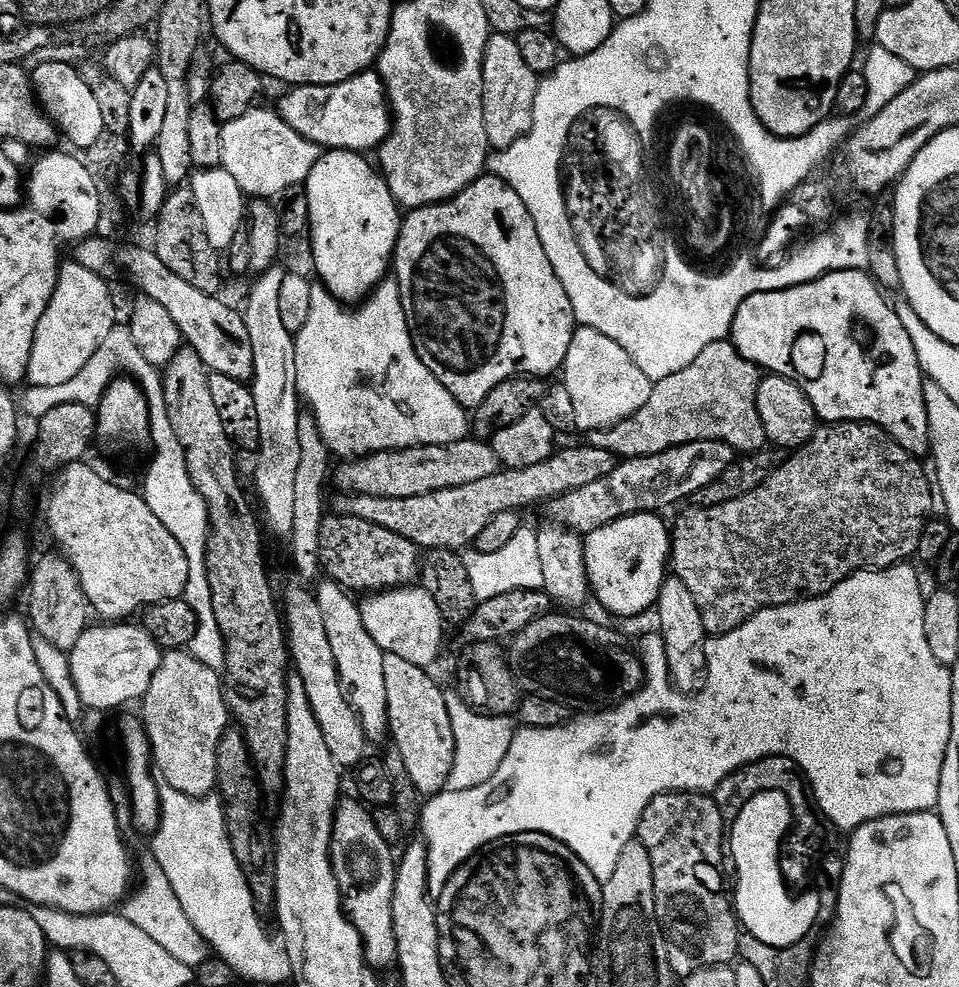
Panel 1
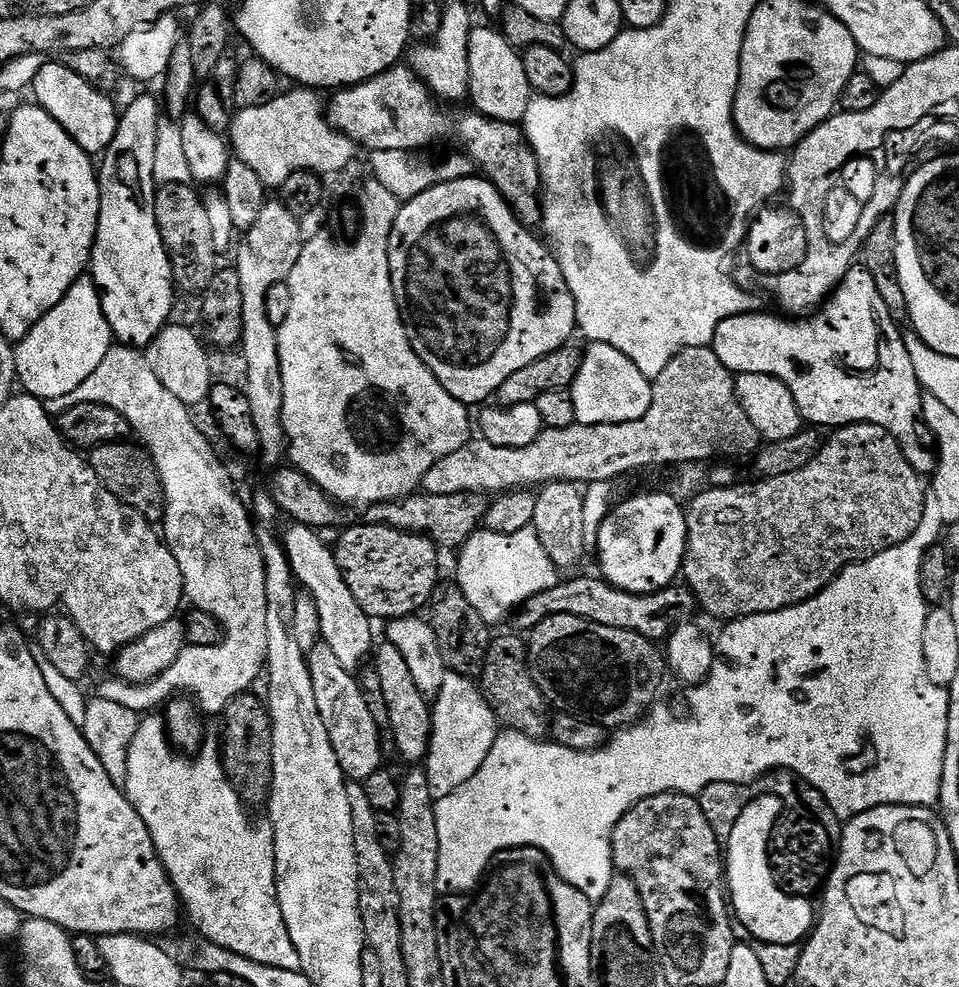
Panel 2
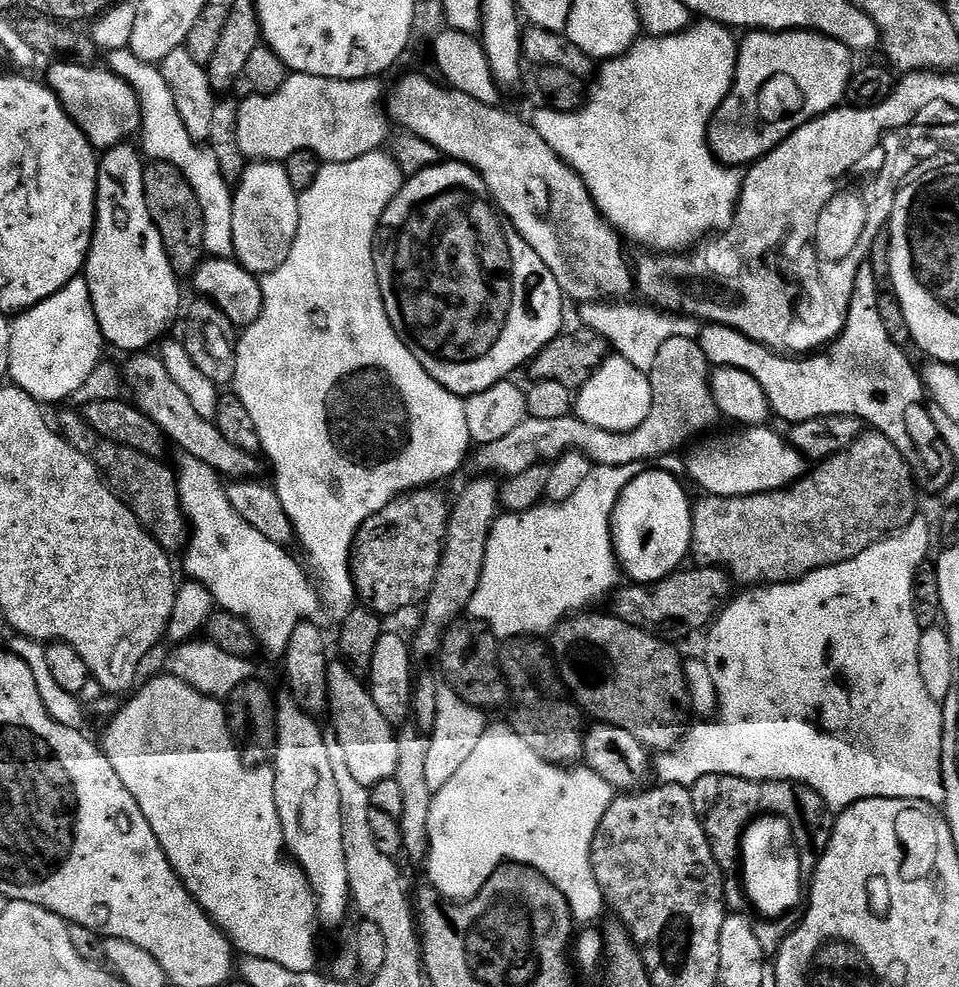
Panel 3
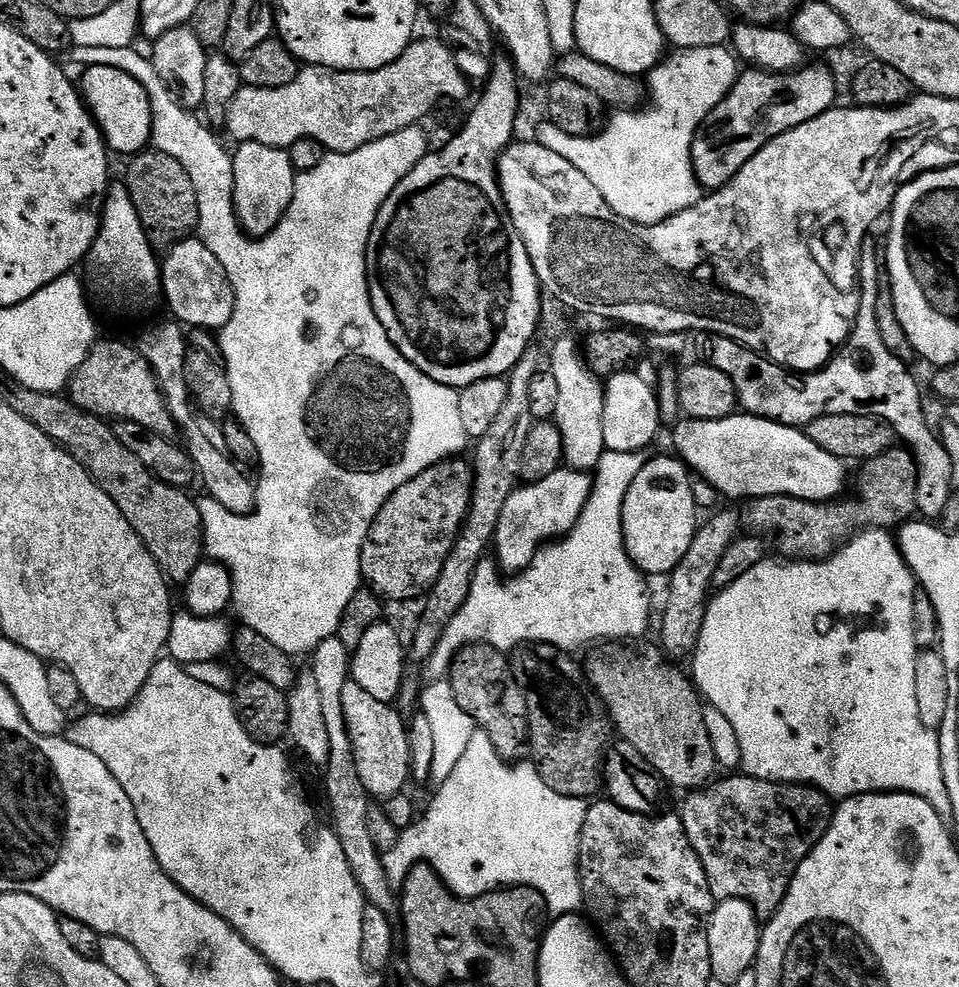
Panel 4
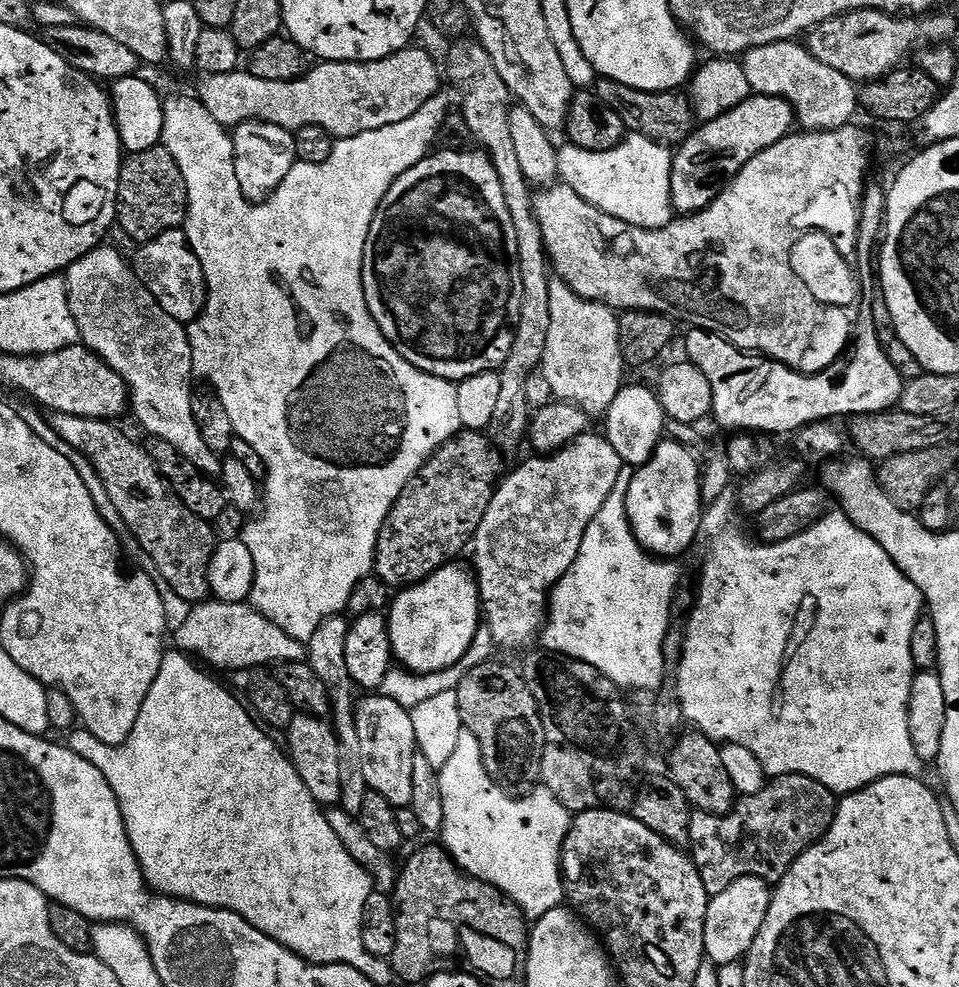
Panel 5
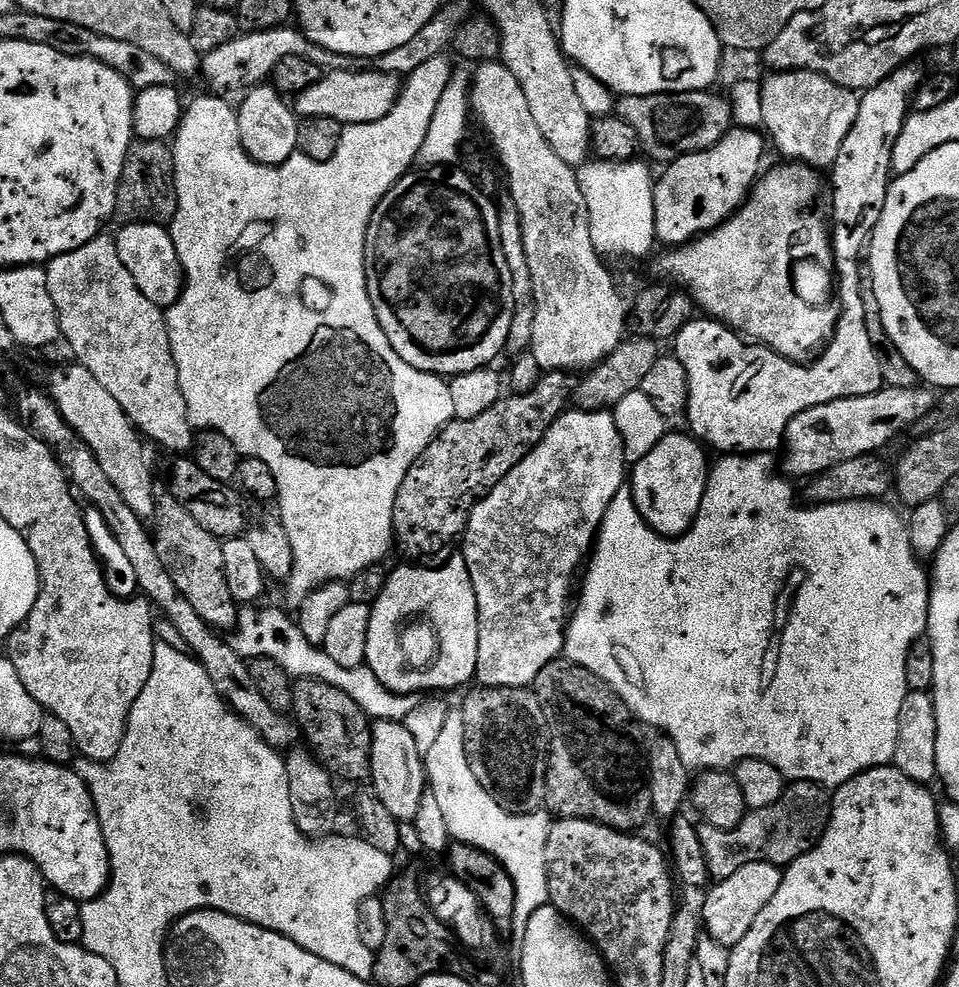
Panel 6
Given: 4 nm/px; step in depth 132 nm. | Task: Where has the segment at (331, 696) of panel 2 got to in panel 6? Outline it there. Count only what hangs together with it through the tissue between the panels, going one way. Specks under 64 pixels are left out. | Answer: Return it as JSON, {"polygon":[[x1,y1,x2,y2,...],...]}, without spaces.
{"polygon":[[377,720,372,726,372,791,382,798,390,814,401,822,415,821,424,793,429,791,426,764,418,752,414,737,400,720]]}

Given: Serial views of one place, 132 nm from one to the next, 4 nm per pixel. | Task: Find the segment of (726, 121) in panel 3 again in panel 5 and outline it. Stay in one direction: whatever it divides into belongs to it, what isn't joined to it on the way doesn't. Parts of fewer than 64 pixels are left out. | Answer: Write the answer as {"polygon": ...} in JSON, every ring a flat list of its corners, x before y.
{"polygon":[[755,94,734,106,734,110,703,121,675,149,670,174,673,209,680,214,691,214,710,206,710,202,724,193,724,187,739,174,742,166,750,162,750,158,789,135,796,123,796,112,790,101]]}

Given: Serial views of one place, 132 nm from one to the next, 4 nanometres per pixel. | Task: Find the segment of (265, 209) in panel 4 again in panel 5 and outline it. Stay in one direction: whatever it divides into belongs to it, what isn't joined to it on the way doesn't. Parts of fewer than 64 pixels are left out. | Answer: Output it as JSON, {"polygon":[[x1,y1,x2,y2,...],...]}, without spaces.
{"polygon":[[247,120,245,124,236,125,231,138,234,146,234,174,242,194,253,202,267,200,298,163,293,133,282,126,266,124,263,120]]}

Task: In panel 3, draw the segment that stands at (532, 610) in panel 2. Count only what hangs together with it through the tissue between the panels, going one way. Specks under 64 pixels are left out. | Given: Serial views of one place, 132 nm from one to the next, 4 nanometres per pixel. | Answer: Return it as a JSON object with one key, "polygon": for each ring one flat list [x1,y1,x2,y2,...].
{"polygon":[[691,567,677,570,655,584,628,582,625,588,617,587,610,596,611,615,638,630,646,630,646,634,654,634,658,639,669,642,677,642,699,628,707,629,733,595,734,584,722,568]]}

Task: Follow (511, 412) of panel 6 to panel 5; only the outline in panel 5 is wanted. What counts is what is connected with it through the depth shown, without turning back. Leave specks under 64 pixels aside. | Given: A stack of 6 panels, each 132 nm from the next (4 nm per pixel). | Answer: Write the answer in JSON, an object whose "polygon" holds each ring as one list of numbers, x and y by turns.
{"polygon":[[461,430,451,436,431,458,416,472,416,476,400,491,390,514,380,531,376,543,375,575,389,589,409,588,411,584,430,578,437,570,449,563,460,551,473,543,478,526,495,494,501,479,500,456,502,452,484,432]]}

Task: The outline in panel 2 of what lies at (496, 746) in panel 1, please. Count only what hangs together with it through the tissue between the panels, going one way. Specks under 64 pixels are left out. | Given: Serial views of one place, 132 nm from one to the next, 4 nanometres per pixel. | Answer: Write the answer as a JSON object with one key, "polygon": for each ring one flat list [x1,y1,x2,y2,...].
{"polygon":[[451,670,446,674,432,704,432,736,424,760,430,794,436,801,449,796,478,772,499,736,496,713,482,703,483,693,471,677]]}

